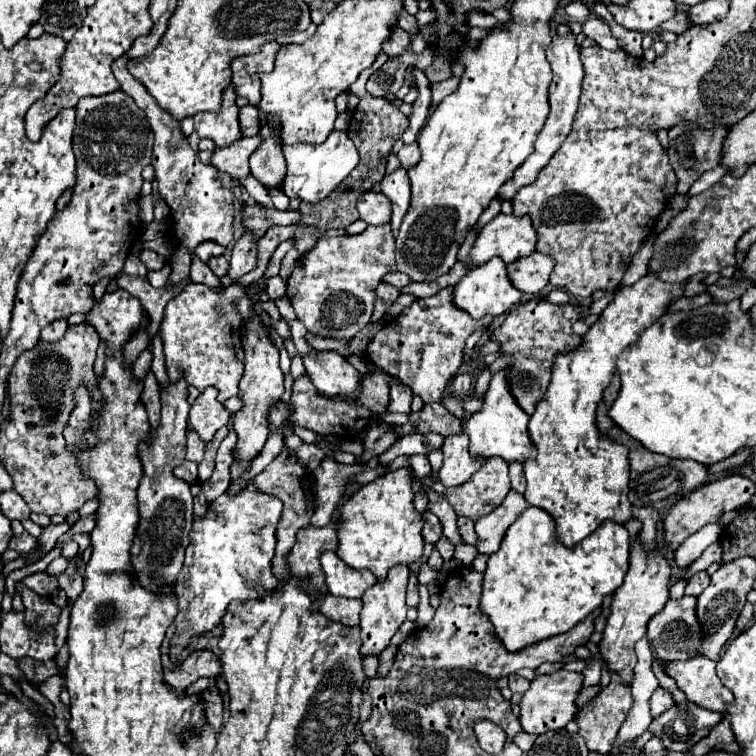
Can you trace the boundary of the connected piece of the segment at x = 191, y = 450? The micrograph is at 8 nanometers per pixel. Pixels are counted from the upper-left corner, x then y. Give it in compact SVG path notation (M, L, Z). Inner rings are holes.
M188 431L186 437L188 437L186 459L188 459L188 461L196 461L196 463L200 463L202 457L204 457L204 443L198 439L198 433L194 433L194 431Z

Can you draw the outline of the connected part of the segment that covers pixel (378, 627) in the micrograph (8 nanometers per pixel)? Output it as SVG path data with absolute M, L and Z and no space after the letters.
M394 565L384 581L378 581L366 593L362 595L364 607L360 613L360 637L362 637L362 655L378 655L382 653L388 645L392 635L398 631L398 627L406 619L406 587L408 587L408 577L410 577L410 565Z

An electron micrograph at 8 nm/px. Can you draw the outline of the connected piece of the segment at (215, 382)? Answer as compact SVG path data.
M188 283L184 291L166 305L160 335L170 381L186 375L188 385L200 391L212 385L220 391L218 401L222 403L238 395L238 383L242 379L242 315L236 311L236 301L242 299L242 289L244 285L238 283L226 289Z

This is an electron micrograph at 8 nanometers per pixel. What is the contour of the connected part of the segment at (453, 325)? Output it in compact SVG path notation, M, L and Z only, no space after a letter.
M446 287L428 299L418 299L406 307L398 317L388 321L370 341L368 359L386 369L392 377L400 379L412 389L424 403L442 401L448 381L458 373L462 365L462 349L466 339L491 324L493 317L487 315L482 321L474 321L464 309L454 303L454 287Z

